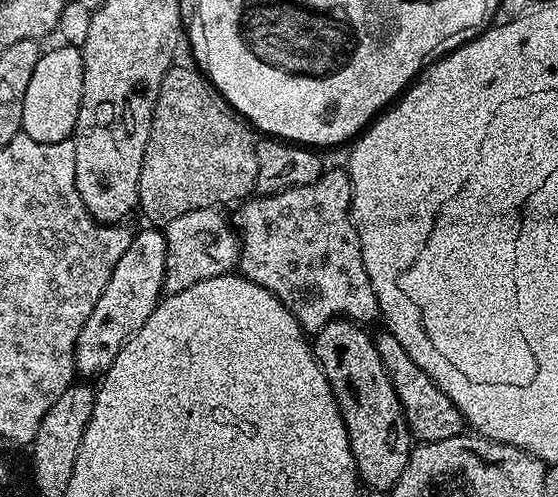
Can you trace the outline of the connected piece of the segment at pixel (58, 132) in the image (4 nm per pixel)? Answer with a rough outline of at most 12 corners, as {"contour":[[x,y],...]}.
{"contour":[[81,48],[41,54],[22,101],[23,134],[72,138],[82,105]]}

